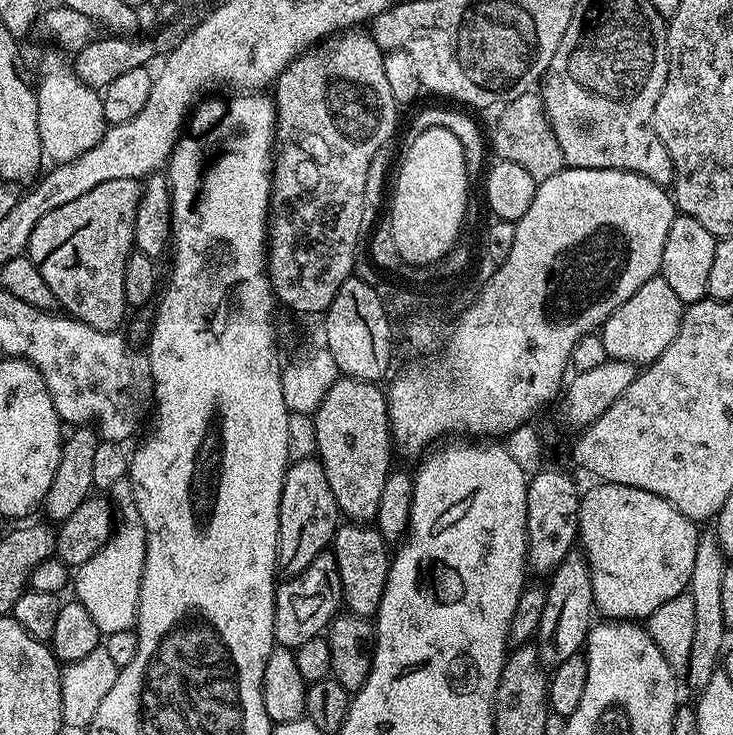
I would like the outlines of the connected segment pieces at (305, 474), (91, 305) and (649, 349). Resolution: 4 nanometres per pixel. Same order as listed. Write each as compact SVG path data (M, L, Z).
M293 459L288 465L288 473L284 476L282 498L280 499L280 541L278 542L278 550L276 551L276 570L277 573L279 573L279 575L284 578L302 574L302 570L306 570L306 566L310 566L310 562L314 562L314 558L318 558L318 554L325 551L325 549L331 545L332 540L336 537L337 527L342 520L340 508L334 502L334 490L330 490L330 482L326 482L326 470L322 470L319 459L311 459L312 460Z
M130 178L102 182L102 186L94 186L94 190L82 194L82 198L74 198L74 202L66 202L66 206L58 206L58 210L50 210L30 234L26 255L32 259L34 266L38 266L38 274L42 274L46 286L50 286L54 292L57 305L67 315L94 326L94 330L117 331L124 320L124 312L129 311L126 302L126 270L128 257L134 251L132 239L134 218L142 195L140 186L140 180Z
M658 274L650 278L650 282L642 282L642 286L638 286L638 290L609 315L603 328L599 329L598 335L602 338L602 346L606 346L608 358L637 366L653 364L662 350L674 342L685 307L664 276Z

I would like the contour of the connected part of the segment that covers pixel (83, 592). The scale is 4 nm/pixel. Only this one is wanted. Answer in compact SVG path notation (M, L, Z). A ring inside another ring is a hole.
M128 502L124 508L124 521L119 524L120 521L103 546L74 572L75 599L86 606L101 634L132 628L138 614L138 594L146 562L146 530L136 513L135 503Z

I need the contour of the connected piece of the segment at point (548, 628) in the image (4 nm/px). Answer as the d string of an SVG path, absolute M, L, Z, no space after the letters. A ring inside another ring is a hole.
M574 550L562 558L562 562L550 573L550 579L546 587L546 607L542 609L542 622L538 622L538 630L534 637L536 653L540 655L541 664L549 669L555 670L564 660L571 655L579 653L585 647L588 639L588 630L594 623L594 592L592 590L592 579L588 569L588 559L584 557L583 551Z

